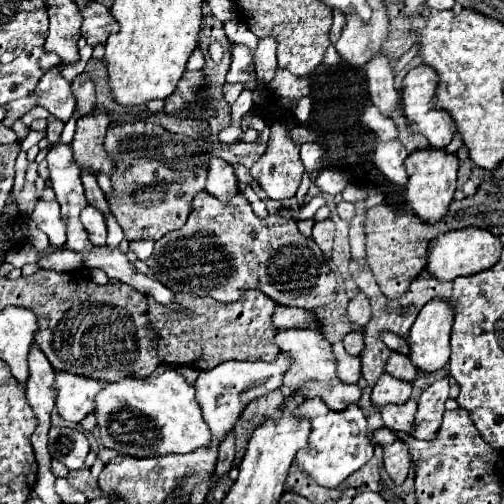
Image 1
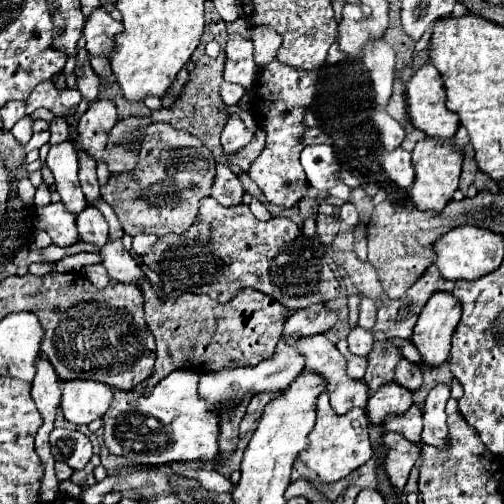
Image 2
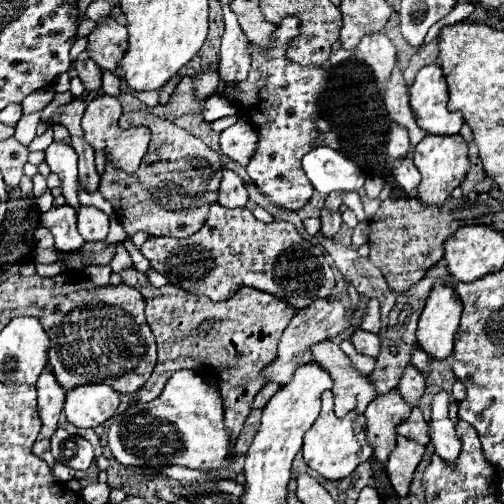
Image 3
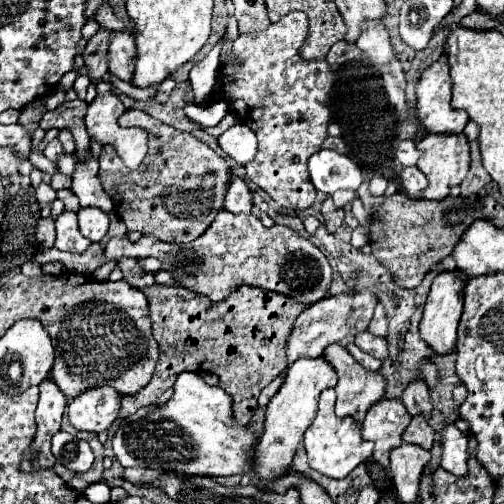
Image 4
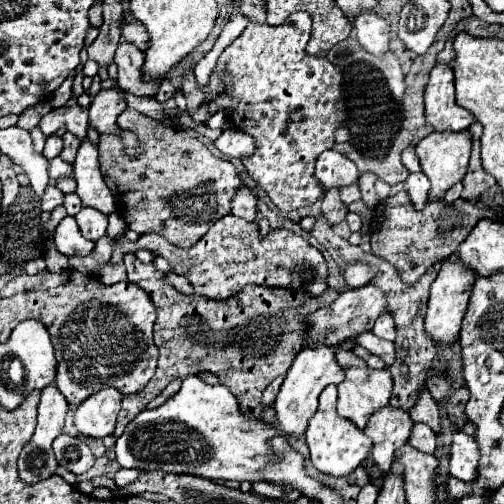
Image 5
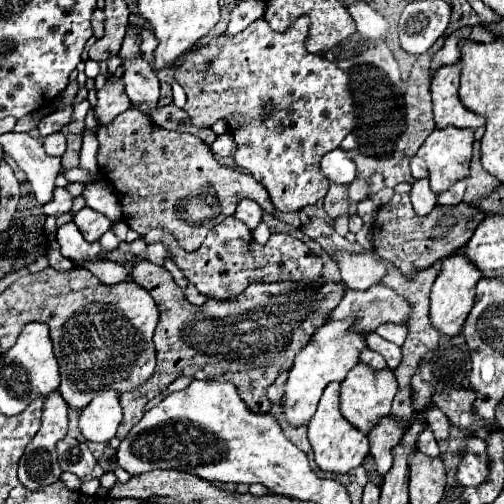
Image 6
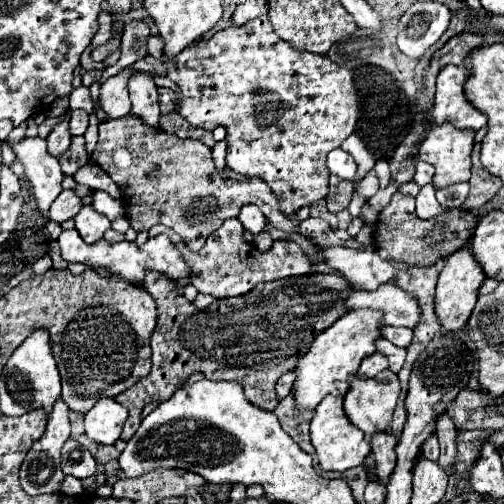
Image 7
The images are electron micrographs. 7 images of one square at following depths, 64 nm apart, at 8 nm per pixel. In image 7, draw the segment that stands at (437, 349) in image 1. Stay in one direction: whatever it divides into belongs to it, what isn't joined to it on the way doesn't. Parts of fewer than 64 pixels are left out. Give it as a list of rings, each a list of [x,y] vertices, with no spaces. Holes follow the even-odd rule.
[[[466,246],[460,248],[458,252],[450,254],[444,260],[444,270],[440,272],[440,278],[436,284],[436,300],[434,300],[436,318],[444,330],[458,332],[460,328],[466,326],[466,322],[474,310],[476,298],[478,298],[478,288],[484,282],[484,278],[486,278],[486,274],[482,272],[480,264],[474,260],[474,256],[470,254],[470,250]]]

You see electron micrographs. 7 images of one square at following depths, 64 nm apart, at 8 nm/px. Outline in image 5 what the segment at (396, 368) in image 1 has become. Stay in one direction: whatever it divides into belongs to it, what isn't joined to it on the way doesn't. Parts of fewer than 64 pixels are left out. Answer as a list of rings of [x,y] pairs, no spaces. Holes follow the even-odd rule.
[[[422,388],[412,404],[412,408],[408,410],[410,418],[414,422],[426,422],[434,432],[440,432],[440,414],[438,414],[438,404],[436,400],[430,396],[430,392],[426,388]]]

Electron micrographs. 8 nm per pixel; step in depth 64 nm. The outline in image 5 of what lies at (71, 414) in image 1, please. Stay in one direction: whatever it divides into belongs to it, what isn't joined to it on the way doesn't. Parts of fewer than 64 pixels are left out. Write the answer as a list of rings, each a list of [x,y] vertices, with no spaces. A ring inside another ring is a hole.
[[[104,388],[86,400],[74,410],[74,424],[80,434],[102,438],[114,432],[116,416],[120,412],[122,394],[116,388]]]

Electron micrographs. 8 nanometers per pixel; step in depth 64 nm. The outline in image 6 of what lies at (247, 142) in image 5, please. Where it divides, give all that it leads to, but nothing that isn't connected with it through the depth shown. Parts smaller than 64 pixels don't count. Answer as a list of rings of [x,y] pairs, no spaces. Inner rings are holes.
[[[230,132],[218,136],[216,142],[212,144],[212,150],[214,150],[216,154],[220,154],[220,156],[230,156],[234,148],[236,148],[236,142],[234,142],[234,136],[232,136]]]

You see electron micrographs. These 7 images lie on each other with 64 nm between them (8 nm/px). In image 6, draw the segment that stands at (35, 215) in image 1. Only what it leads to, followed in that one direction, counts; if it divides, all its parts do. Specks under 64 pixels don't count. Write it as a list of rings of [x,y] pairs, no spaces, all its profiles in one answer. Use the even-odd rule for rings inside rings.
[[[68,222],[64,226],[60,226],[56,230],[56,240],[60,244],[62,256],[70,258],[70,260],[94,260],[102,254],[102,248],[98,242],[90,244],[84,240],[84,236],[80,234],[78,226],[74,222]]]

